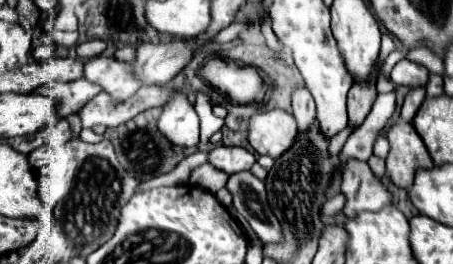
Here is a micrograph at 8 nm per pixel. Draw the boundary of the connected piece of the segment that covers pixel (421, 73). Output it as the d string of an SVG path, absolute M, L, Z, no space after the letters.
M401 59L401 61L393 67L391 77L393 77L393 83L395 83L395 85L425 87L427 81L429 81L429 69L423 67L423 65L419 65L419 63Z

